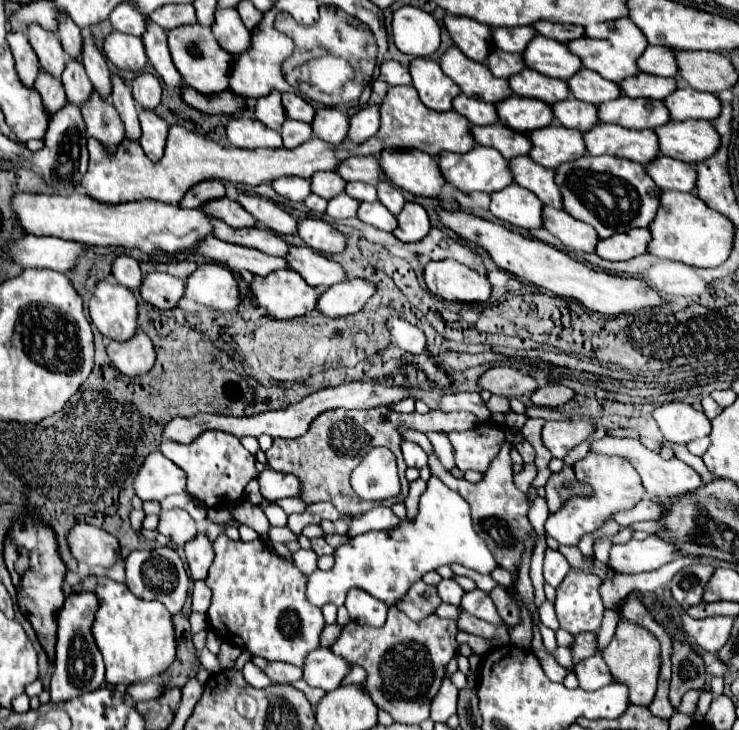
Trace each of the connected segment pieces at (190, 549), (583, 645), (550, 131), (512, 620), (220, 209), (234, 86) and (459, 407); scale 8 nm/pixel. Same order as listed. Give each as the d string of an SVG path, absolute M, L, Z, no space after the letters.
M199 531L199 535L185 543L185 557L189 563L189 573L193 581L205 581L209 575L209 565L213 561L213 547L209 543L209 539L205 537L203 531Z
M593 633L577 635L577 637L575 637L575 645L573 645L571 649L573 649L573 659L575 659L575 663L579 663L581 659L589 657L589 655L595 651L595 635L593 635Z
M555 123L543 127L541 131L533 131L529 139L533 143L533 149L529 151L531 159L549 169L557 169L559 165L579 159L587 153L581 131L571 131Z
M495 587L489 597L493 599L495 607L497 607L497 613L501 615L501 619L507 623L507 625L517 625L519 623L519 609L515 607L515 601L505 593L503 587Z
M229 197L223 199L215 199L213 203L207 203L201 207L201 211L205 215L211 215L215 219L221 219L223 223L231 225L231 227L253 227L257 221L235 201L231 201Z
M275 5L271 11L263 15L263 21L259 23L259 27L253 29L251 47L235 59L235 65L231 71L231 87L229 87L235 95L259 99L263 95L269 95L271 91L279 91L279 87L283 89L283 93L295 93L295 87L291 87L283 79L282 73L282 63L293 53L294 41L290 36L273 27L273 21L276 20L279 13L285 12L280 12Z
M449 393L441 399L441 411L469 411L481 423L489 421L489 409L479 393Z

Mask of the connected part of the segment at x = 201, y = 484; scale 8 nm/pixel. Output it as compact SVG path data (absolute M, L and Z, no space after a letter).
M205 431L189 445L163 441L159 451L187 473L187 493L207 507L215 507L221 501L227 501L229 507L235 505L243 497L245 485L259 475L255 469L255 457L239 443L237 437L223 431Z

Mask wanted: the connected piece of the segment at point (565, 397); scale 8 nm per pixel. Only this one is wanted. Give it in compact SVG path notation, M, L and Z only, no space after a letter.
M551 383L551 385L541 387L533 393L533 405L537 405L537 407L561 407L561 405L569 403L573 397L575 397L573 389L569 389L565 385Z

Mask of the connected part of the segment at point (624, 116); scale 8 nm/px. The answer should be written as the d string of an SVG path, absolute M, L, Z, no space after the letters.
M621 95L615 101L599 105L599 119L603 123L639 123L639 125L621 125L637 129L655 129L671 121L671 115L663 101L655 99L631 99Z

